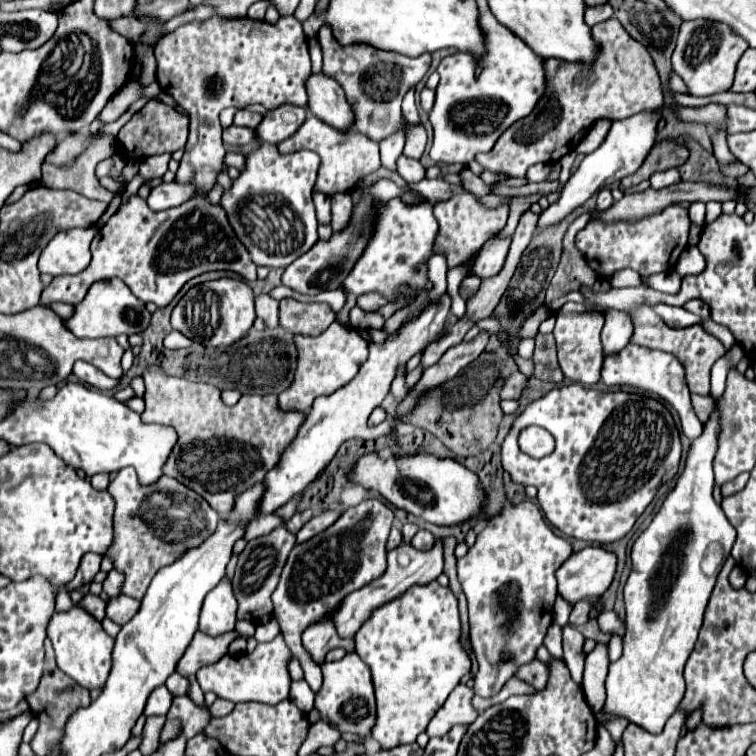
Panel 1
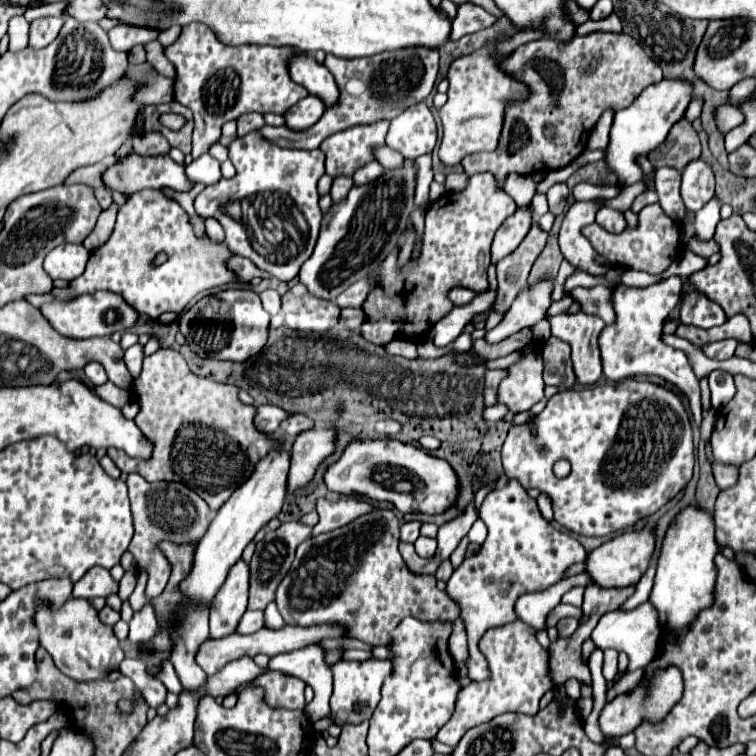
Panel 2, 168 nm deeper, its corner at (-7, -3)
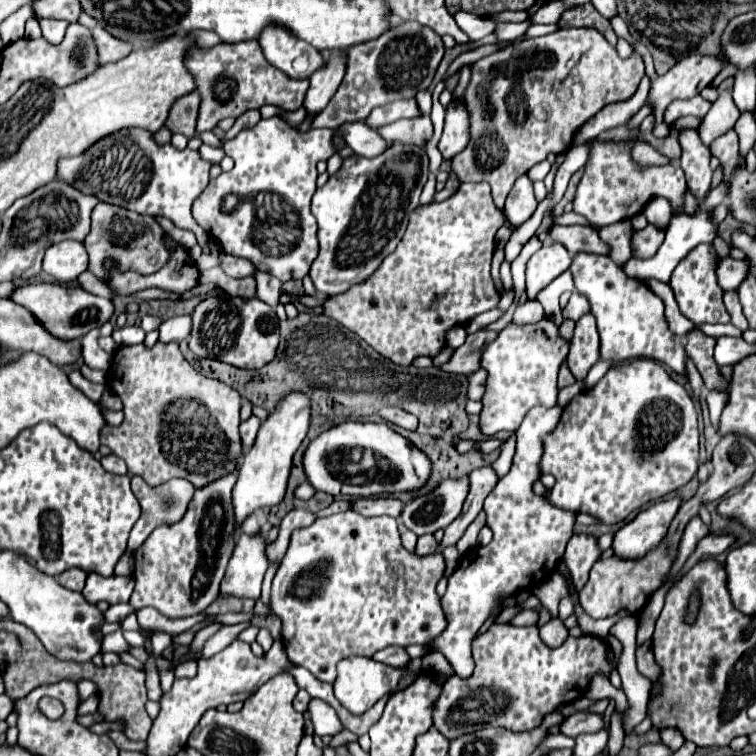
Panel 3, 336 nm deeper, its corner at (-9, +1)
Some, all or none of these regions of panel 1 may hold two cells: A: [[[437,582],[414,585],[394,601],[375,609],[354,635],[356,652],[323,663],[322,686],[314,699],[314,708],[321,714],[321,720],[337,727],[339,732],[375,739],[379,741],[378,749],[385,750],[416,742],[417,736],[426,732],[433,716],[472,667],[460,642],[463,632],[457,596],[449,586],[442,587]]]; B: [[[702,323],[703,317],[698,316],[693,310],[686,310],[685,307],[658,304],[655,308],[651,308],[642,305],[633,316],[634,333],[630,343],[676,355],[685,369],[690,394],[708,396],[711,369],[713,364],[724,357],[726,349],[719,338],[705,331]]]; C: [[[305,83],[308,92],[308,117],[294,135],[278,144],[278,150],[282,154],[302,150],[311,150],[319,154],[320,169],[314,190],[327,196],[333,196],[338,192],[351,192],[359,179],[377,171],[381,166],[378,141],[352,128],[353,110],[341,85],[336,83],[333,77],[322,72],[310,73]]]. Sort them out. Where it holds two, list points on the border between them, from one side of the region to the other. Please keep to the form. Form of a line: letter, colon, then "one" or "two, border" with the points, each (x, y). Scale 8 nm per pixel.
A: two, border (356, 651), (356, 654), (369, 667), (375, 697), (375, 718), (369, 734), (370, 738)
B: two, border (654, 308), (653, 311), (670, 326), (701, 325)
C: two, border (309, 113), (341, 130), (351, 128)

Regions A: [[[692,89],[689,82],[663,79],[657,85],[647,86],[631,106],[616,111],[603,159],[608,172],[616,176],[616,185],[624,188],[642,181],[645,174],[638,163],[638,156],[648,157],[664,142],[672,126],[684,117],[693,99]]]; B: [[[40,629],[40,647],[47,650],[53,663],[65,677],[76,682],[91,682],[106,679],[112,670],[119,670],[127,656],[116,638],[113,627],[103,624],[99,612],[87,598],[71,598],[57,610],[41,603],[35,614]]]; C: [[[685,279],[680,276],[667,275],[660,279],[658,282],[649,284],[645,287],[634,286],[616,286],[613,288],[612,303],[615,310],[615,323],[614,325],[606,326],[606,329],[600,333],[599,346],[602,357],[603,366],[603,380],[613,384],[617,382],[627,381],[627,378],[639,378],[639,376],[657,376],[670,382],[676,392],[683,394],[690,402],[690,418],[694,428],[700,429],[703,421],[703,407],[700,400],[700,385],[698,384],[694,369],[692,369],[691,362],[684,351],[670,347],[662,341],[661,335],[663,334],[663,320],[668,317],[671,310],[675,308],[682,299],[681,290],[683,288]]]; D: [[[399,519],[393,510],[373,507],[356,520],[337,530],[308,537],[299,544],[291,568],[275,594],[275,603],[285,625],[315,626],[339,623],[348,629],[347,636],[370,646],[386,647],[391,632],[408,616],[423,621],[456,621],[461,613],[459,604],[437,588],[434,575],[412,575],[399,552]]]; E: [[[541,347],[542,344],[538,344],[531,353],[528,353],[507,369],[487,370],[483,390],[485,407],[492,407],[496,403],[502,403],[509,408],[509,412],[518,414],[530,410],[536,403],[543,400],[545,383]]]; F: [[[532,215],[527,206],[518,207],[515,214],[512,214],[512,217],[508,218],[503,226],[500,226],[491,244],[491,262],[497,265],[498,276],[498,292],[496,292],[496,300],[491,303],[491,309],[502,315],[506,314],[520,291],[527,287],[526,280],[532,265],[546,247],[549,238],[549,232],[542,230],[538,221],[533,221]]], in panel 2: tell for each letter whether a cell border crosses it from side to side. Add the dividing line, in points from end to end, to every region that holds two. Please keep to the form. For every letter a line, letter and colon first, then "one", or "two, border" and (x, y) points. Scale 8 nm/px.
A: one
B: one
C: one
D: one
E: two, border (507, 368), (508, 375), (497, 388), (496, 396), (498, 402)
F: two, border (533, 221), (519, 244), (496, 264)

